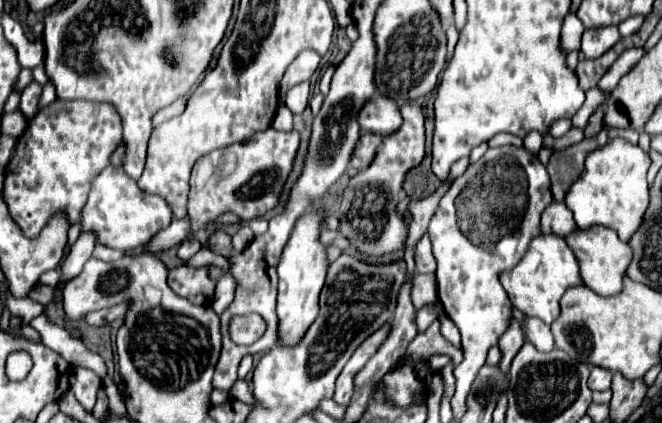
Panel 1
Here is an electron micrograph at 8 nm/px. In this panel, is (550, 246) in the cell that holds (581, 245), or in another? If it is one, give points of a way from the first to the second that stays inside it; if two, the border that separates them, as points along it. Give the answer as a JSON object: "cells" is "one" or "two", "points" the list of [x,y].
{"cells":"two","points":[[566,239],[566,242],[569,244],[569,247],[572,249],[572,252],[574,252],[574,254],[577,256],[580,265],[580,272],[585,285]]}

